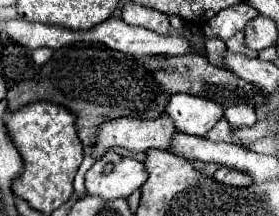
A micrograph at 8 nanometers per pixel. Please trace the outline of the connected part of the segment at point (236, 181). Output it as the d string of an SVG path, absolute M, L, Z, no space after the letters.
M219 167L213 175L217 181L233 187L249 187L253 183L251 175L243 175L243 171L235 171L233 167Z

